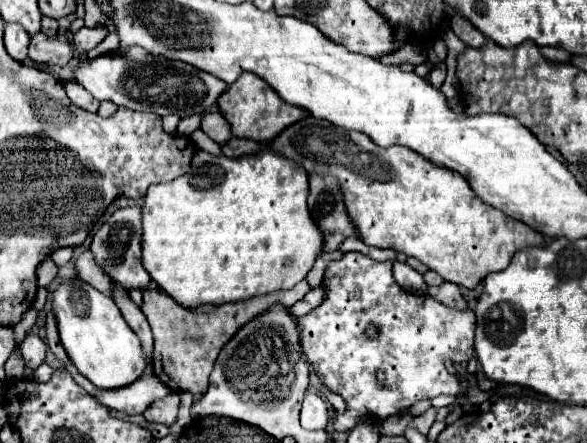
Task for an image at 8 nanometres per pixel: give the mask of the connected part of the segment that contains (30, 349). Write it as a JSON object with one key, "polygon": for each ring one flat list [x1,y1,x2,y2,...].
{"polygon":[[26,335,26,339,20,343,20,351,22,357,26,361,28,369,36,369,38,365,44,363,44,355,46,355,46,345,38,335]]}

